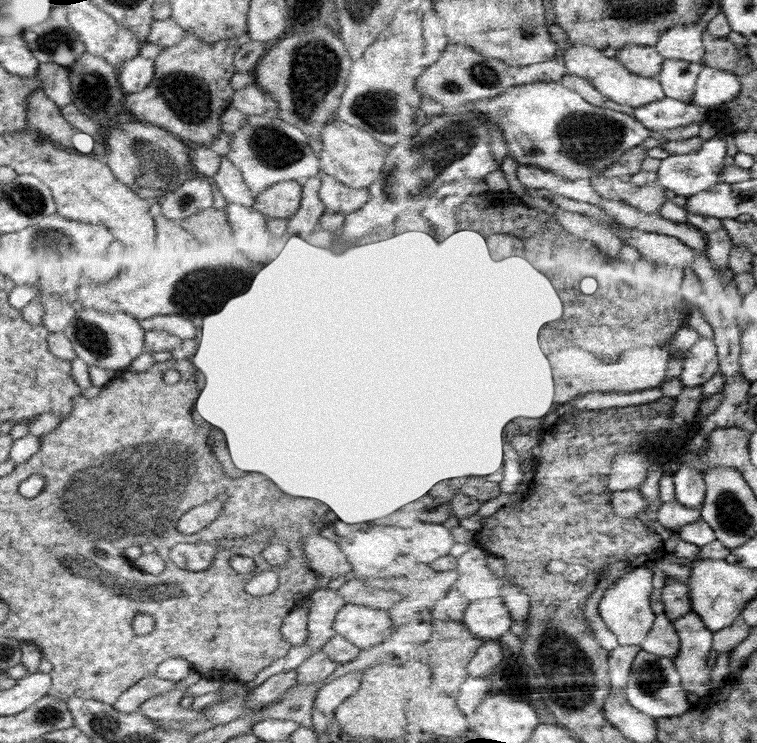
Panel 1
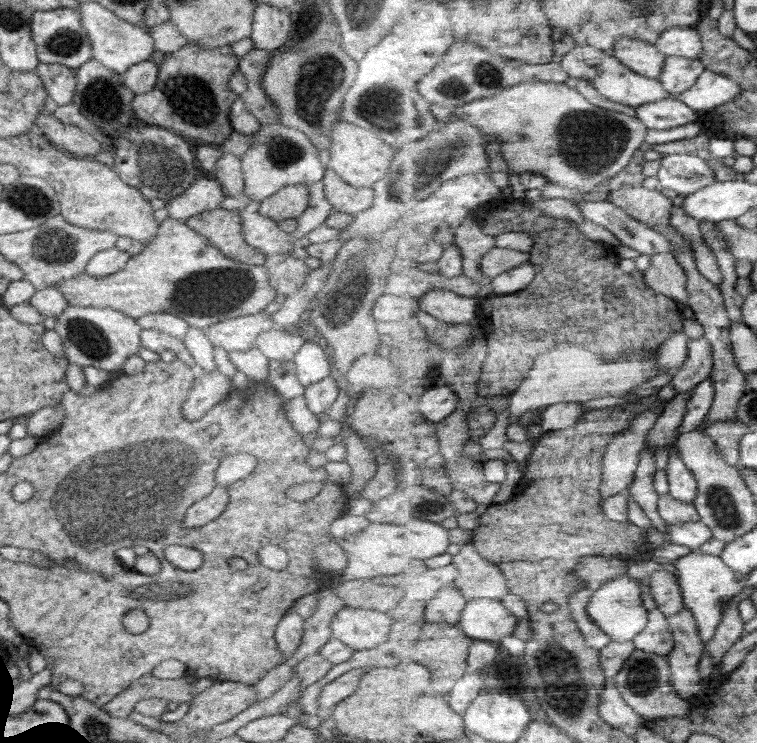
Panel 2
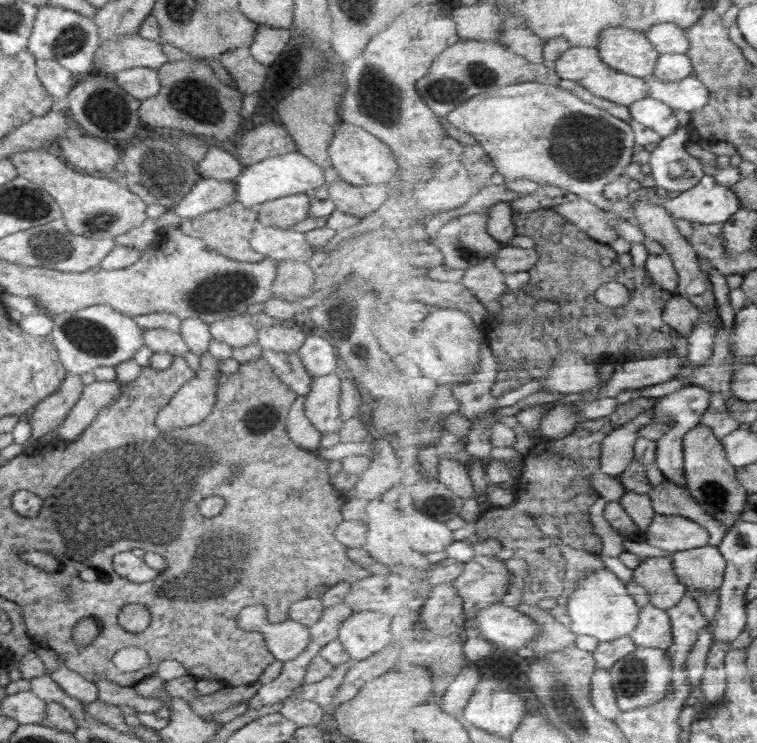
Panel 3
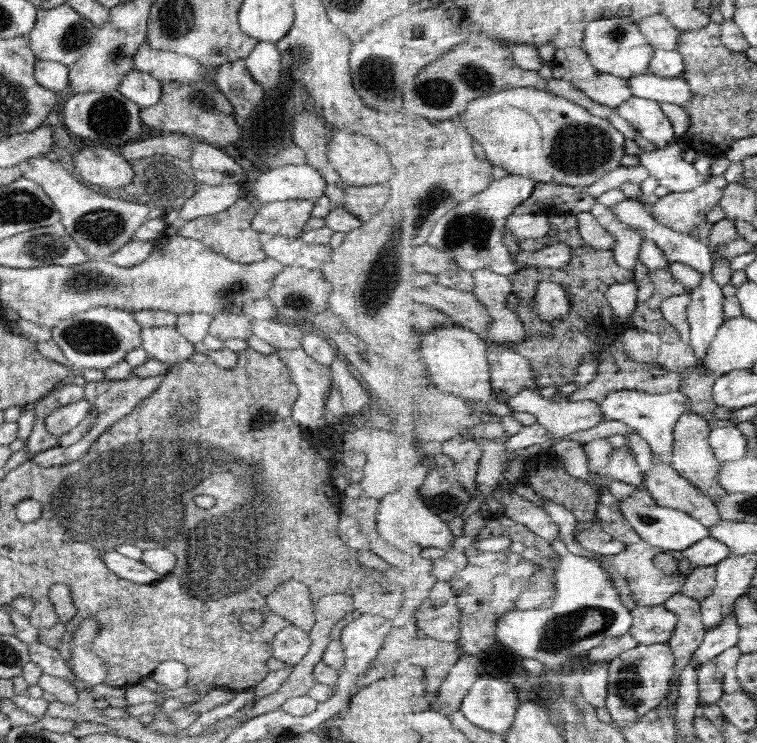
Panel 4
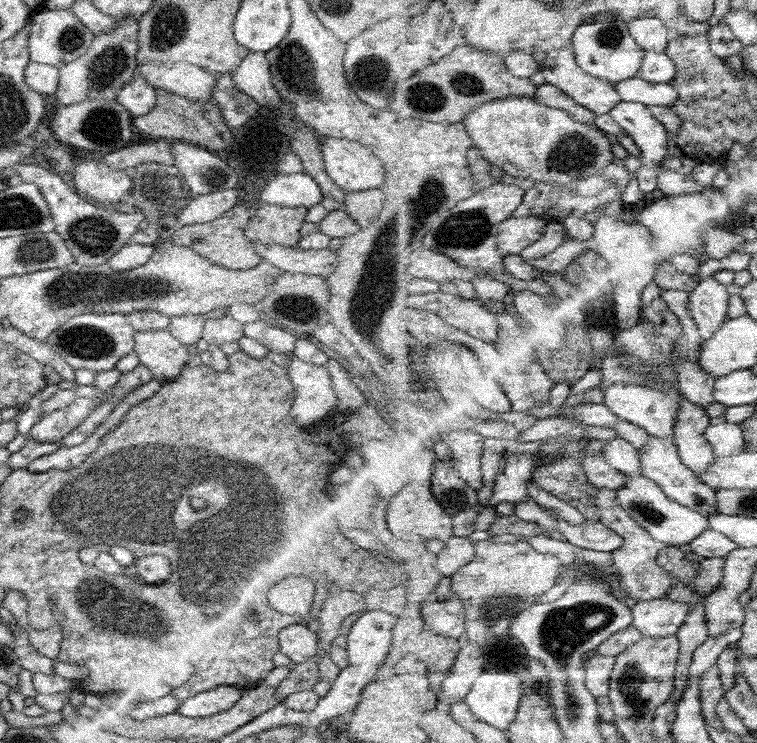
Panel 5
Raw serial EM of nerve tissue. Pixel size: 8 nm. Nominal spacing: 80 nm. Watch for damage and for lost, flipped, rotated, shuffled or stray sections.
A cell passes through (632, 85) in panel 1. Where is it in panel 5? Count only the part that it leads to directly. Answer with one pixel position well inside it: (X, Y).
(562, 67)

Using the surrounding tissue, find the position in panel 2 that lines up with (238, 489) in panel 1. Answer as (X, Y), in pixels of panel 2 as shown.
(233, 489)

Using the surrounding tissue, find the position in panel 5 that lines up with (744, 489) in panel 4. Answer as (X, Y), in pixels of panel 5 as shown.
(749, 485)

